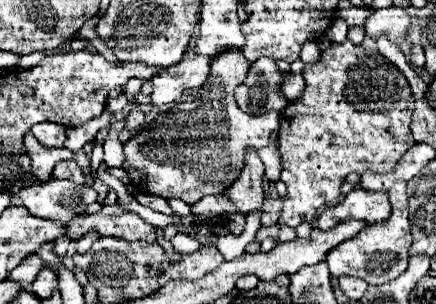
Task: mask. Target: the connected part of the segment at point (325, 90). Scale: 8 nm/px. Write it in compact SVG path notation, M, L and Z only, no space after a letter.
M351 40L333 44L321 54L319 62L305 64L303 78L305 90L281 112L281 124L277 132L283 162L281 182L285 182L287 186L287 196L283 200L277 224L291 228L297 228L303 222L311 222L323 206L333 204L341 196L341 184L345 182L349 172L389 172L395 168L395 160L399 160L415 142L409 128L415 100L409 90L407 78L377 50L365 50Z

